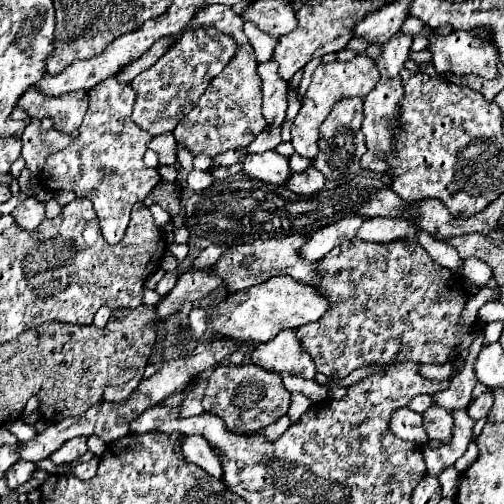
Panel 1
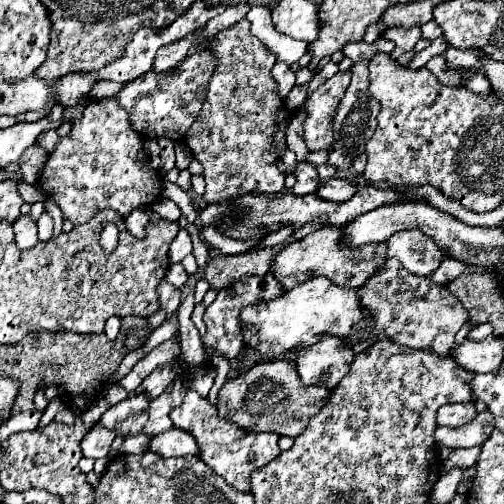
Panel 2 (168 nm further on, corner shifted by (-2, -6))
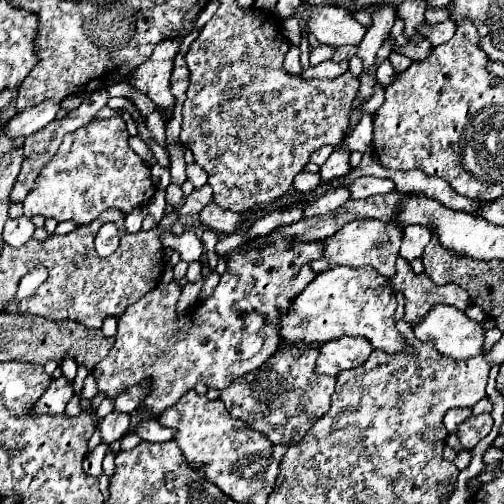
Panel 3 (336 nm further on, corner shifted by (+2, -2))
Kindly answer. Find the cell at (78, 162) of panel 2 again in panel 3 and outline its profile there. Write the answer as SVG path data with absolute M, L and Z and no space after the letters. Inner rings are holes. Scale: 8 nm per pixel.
M112 117L112 119L94 119L90 125L76 129L74 133L68 133L58 149L58 153L50 159L50 163L40 171L34 189L26 195L24 199L24 215L34 217L34 215L44 215L44 217L54 217L56 221L76 221L78 225L92 223L102 211L108 209L118 209L124 215L128 215L136 207L144 207L152 201L156 187L150 177L150 167L128 147L128 129L126 121L122 117Z

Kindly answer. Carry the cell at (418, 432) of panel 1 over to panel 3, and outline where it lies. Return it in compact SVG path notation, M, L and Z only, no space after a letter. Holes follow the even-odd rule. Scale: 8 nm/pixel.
M484 413L484 415L478 415L478 417L468 417L460 427L458 427L458 435L460 435L460 443L464 449L474 449L478 445L480 439L484 439L490 431L492 431L492 425L494 425L494 419L492 415Z

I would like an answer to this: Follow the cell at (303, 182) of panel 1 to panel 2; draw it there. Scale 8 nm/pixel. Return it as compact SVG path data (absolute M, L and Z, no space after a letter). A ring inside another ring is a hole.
M332 177L328 179L328 183L322 183L314 195L324 201L346 201L354 195L354 191L356 191L356 185L352 185L350 181Z

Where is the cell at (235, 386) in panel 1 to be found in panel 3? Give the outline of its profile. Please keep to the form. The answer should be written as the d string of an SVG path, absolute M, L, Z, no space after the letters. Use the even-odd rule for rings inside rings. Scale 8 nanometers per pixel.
M286 345L274 353L274 357L266 363L266 367L254 371L254 375L236 379L236 383L228 385L220 391L220 399L234 419L248 423L254 431L268 437L272 445L292 445L298 443L306 431L316 423L316 419L324 417L330 407L330 397L334 393L334 377L316 375L316 347ZM284 395L284 397L282 397ZM280 407L280 415L272 415L274 409ZM286 411L288 413L286 413Z

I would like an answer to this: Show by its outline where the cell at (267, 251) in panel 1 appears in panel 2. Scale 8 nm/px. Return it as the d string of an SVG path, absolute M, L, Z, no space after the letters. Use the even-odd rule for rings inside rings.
M324 227L314 231L312 235L306 235L300 241L288 243L276 259L272 259L272 267L268 273L276 275L276 279L280 279L280 285L284 289L292 289L308 279L314 277L328 277L332 281L332 285L336 287L360 287L364 285L364 281L374 275L384 259L386 259L386 247L384 243L372 243L372 245L362 245L362 247L354 247L354 249L346 249L340 247L340 231L338 227Z

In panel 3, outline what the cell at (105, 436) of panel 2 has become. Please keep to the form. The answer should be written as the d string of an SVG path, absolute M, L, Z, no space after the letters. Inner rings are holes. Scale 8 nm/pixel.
M118 411L108 413L98 423L98 429L102 433L104 443L112 443L112 441L122 439L128 433L128 427L130 427L130 415L128 413L118 413Z

